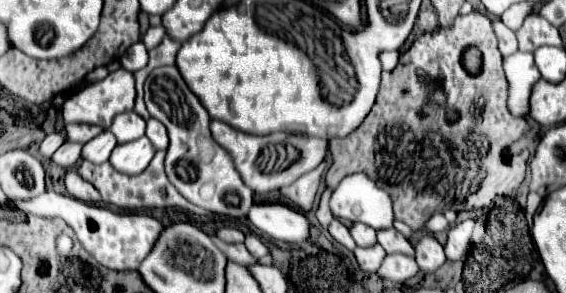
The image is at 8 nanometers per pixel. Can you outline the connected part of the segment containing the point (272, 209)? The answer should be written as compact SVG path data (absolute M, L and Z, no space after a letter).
M283 204L251 206L249 220L259 232L287 244L301 244L311 234L311 224L307 216Z

